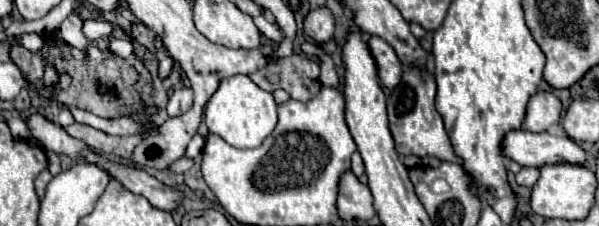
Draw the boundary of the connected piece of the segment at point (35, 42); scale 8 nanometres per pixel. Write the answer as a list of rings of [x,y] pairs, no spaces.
[[[21,34],[21,44],[33,54],[41,54],[41,50],[45,46],[45,40],[37,34]]]

